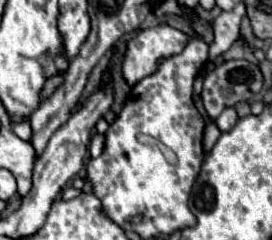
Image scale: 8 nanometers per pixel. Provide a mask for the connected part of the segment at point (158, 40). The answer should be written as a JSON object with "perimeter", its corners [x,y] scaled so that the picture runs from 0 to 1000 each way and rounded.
{"perimeter":[[[581,104],[559,121],[515,129],[463,179],[463,221],[449,246],[449,321],[493,363],[529,321],[574,304],[596,246],[662,229],[676,188],[713,163],[669,129],[647,129],[618,104]]]}

